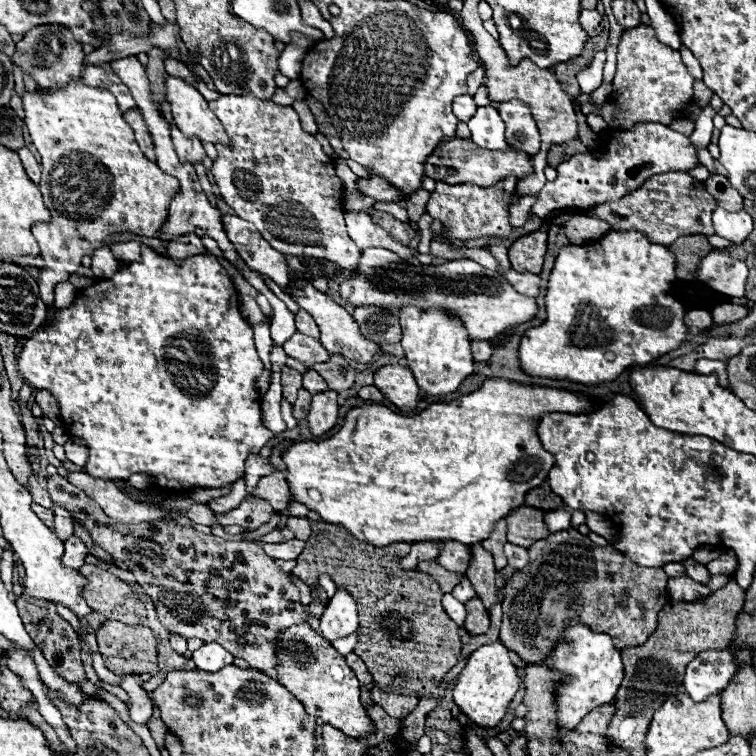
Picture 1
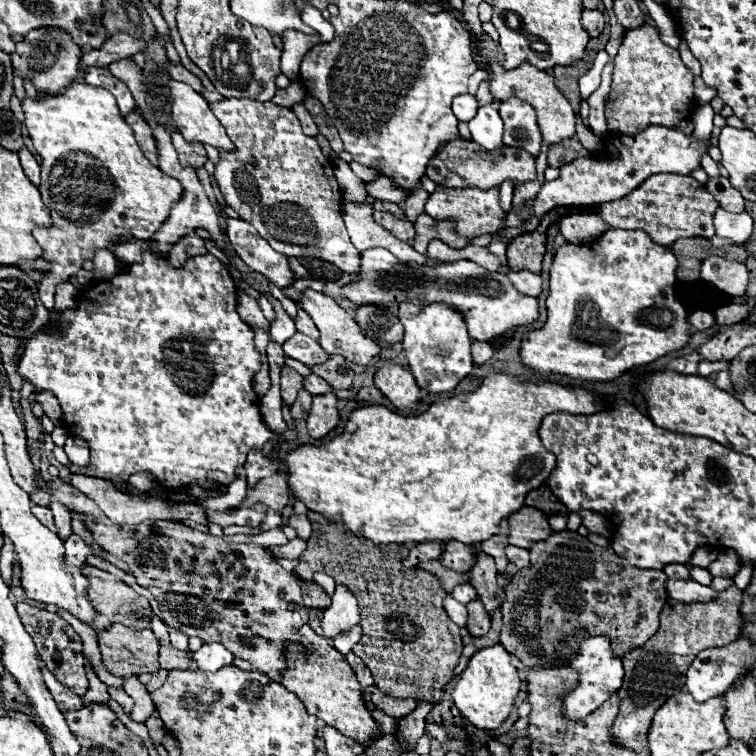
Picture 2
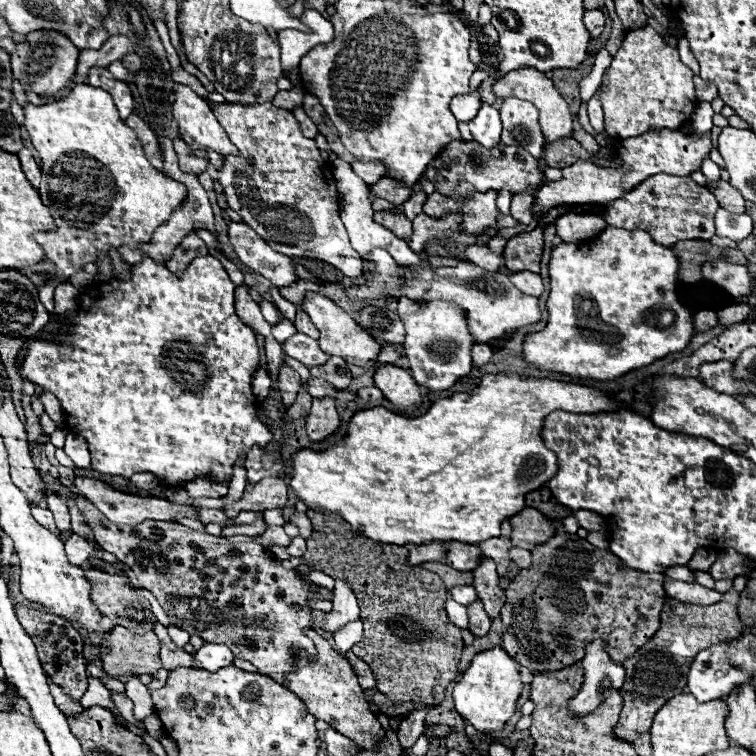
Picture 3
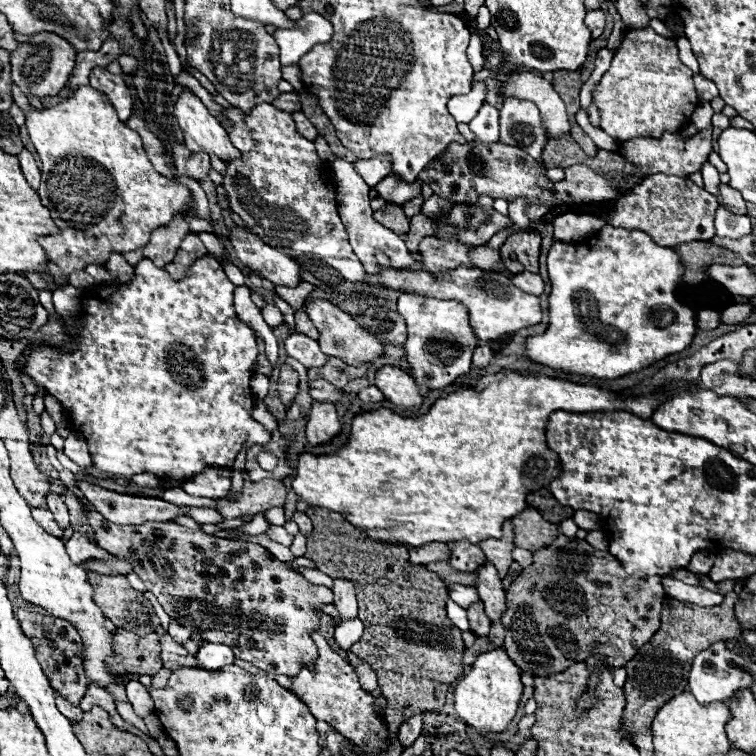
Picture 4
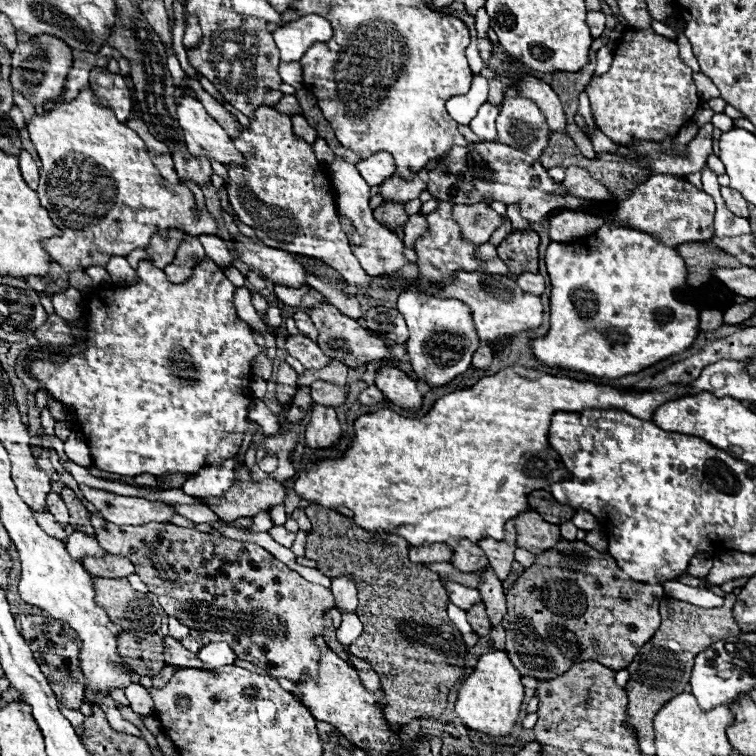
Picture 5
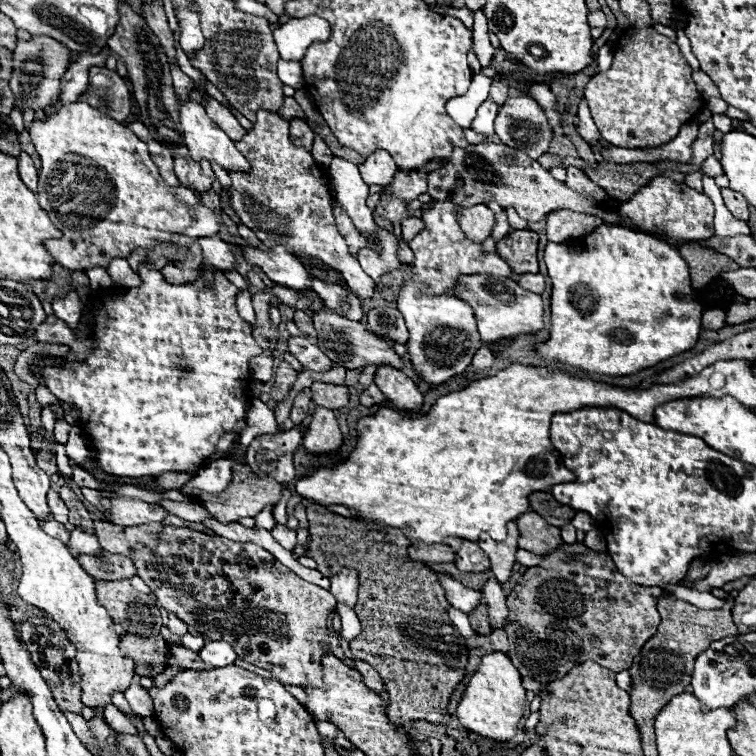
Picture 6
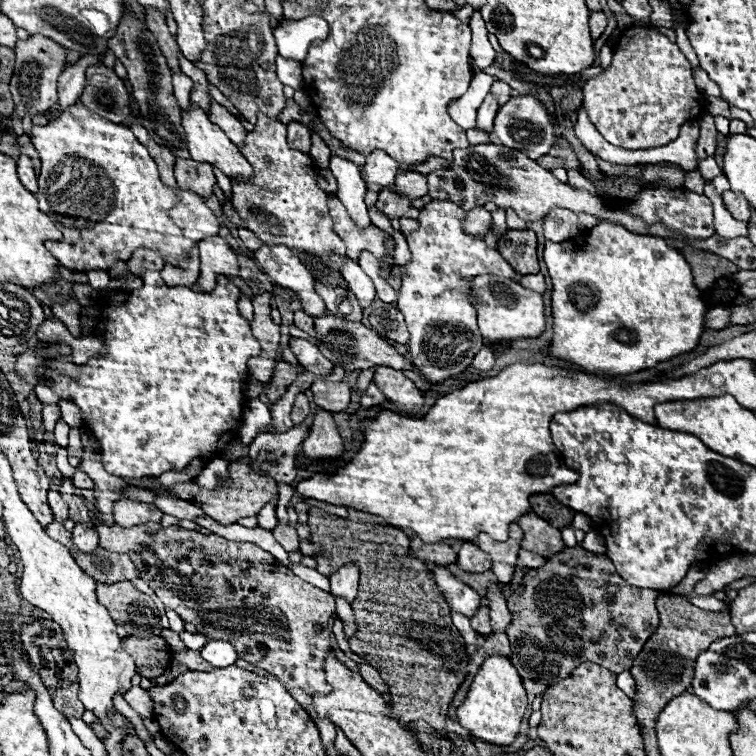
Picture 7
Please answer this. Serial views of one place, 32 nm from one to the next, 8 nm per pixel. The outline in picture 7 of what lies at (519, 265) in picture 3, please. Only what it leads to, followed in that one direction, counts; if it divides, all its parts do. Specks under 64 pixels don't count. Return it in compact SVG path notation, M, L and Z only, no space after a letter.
M508 230L498 240L498 252L522 276L539 272L539 260L536 256L536 234L532 230L522 230L522 232Z

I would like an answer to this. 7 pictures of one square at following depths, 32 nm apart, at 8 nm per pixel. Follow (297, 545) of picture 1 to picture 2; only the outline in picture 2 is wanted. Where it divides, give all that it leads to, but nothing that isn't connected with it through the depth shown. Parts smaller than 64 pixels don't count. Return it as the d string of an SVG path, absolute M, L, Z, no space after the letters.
M294 538L290 540L288 544L282 546L282 554L272 554L276 558L286 558L286 560L294 560L294 558L300 558L300 554L306 550L306 540L302 538Z

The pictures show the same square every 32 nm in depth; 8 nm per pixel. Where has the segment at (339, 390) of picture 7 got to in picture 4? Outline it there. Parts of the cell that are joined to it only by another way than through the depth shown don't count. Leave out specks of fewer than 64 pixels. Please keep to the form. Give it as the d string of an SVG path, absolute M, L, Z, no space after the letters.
M314 380L314 382L310 382L310 396L314 400L338 404L342 400L342 394L344 394L342 388L336 388L334 384L330 384L326 380Z

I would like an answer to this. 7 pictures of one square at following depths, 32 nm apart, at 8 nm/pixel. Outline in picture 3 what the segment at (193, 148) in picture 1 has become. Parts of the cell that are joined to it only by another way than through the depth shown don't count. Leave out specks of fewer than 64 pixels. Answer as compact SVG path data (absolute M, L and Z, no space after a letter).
M180 138L174 140L174 150L176 150L178 166L182 168L182 172L194 172L196 176L206 172L206 168L208 168L208 154L204 150L190 150L186 146L186 142L182 142Z

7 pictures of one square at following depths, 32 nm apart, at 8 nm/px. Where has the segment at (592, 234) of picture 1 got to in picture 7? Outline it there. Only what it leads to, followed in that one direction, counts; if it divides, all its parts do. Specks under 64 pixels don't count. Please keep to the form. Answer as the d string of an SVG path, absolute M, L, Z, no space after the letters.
M550 208L550 212L544 216L544 238L552 242L564 242L568 238L580 236L582 232L590 230L594 224L598 224L596 216L590 214L578 214L570 212L566 208Z

